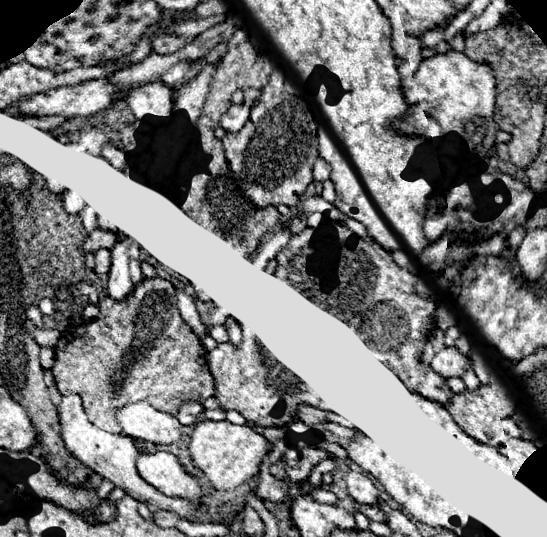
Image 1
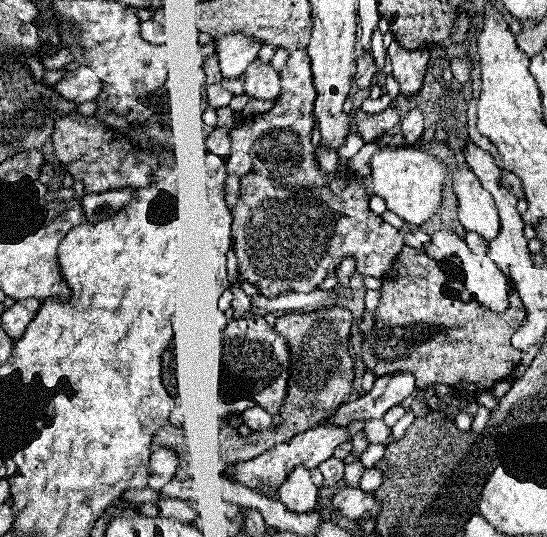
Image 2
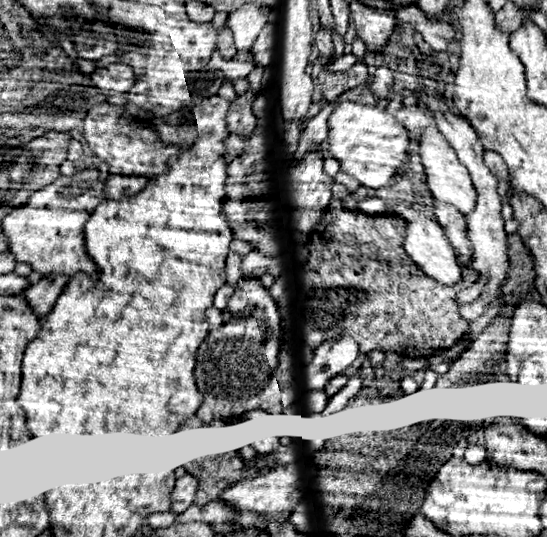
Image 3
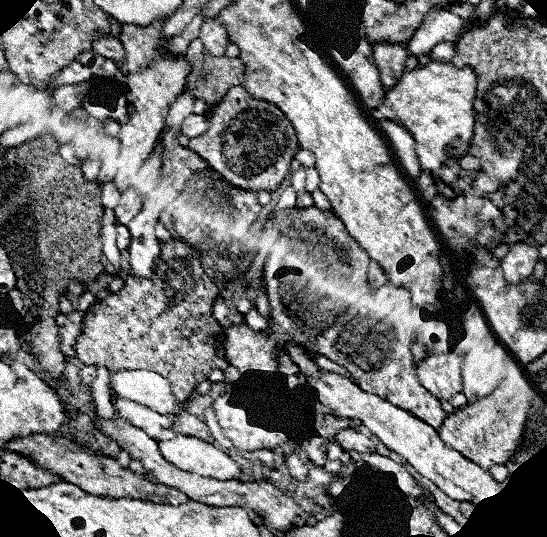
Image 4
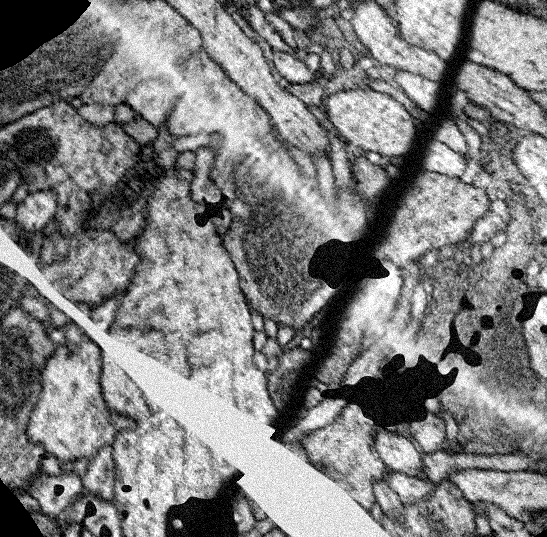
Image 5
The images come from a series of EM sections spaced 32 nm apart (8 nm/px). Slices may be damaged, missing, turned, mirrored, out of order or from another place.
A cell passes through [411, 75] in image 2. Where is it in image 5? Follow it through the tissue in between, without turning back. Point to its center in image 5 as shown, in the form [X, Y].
[302, 20]

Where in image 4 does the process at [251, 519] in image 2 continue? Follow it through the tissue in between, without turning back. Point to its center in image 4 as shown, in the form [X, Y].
[107, 46]

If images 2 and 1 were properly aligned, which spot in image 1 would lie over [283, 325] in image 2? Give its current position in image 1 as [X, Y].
[271, 211]

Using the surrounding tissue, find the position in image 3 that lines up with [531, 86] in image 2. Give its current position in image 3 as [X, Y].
[513, 62]

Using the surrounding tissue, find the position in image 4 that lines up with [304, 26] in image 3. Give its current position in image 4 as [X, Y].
[395, 445]

